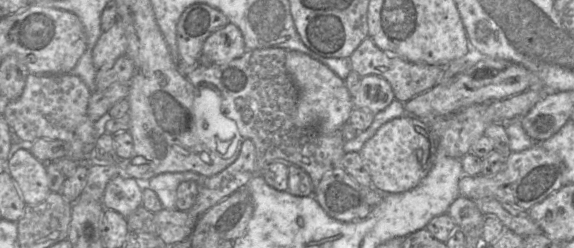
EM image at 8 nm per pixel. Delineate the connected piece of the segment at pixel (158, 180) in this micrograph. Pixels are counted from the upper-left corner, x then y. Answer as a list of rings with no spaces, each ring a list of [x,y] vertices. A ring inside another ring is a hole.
[[[191,171],[162,173],[148,181],[148,188],[157,194],[164,209],[176,210],[176,192],[179,184],[184,181],[202,184],[204,178],[206,177]]]

